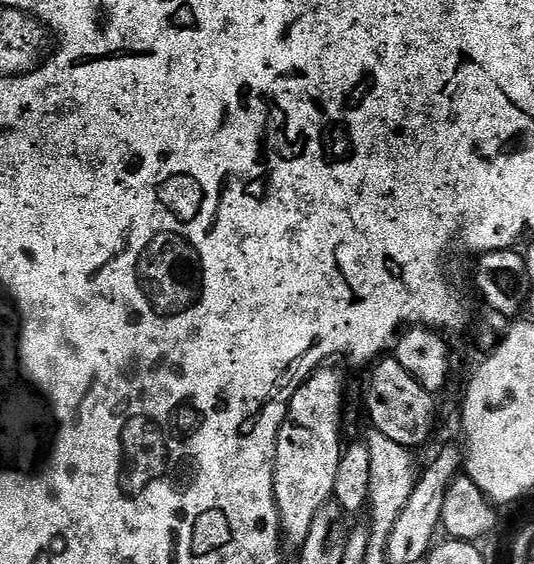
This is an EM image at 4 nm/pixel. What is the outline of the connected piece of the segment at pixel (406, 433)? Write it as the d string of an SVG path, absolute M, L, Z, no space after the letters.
M382 357L372 364L369 384L365 387L365 407L369 410L372 430L391 437L391 441L410 449L418 449L433 435L437 423L437 402L430 391L423 389L395 357Z

